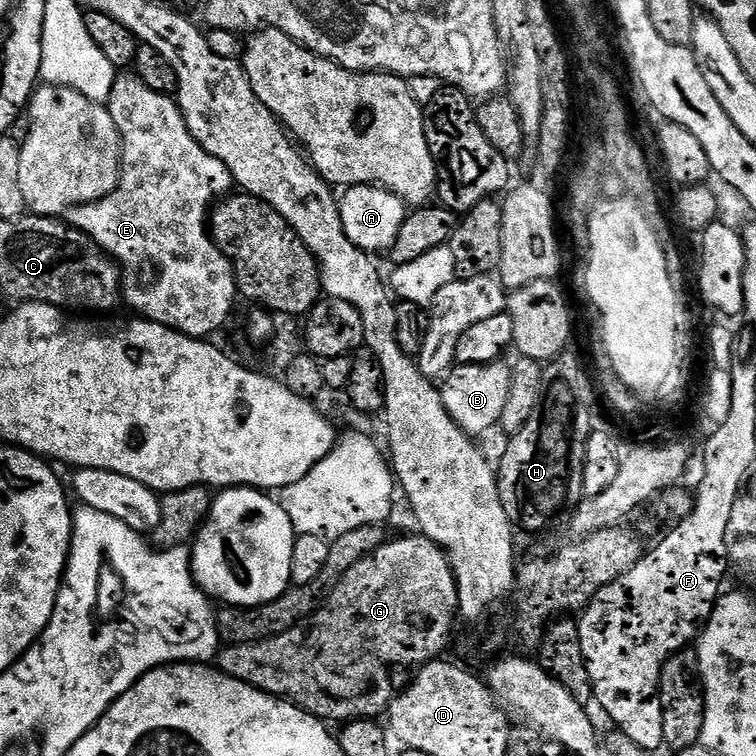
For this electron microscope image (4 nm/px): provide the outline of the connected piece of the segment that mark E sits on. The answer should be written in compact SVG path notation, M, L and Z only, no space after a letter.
M128 70L117 75L106 107L114 118L114 126L118 126L120 131L120 185L106 198L71 208L66 213L67 223L78 231L85 232L103 252L108 253L116 261L117 265L124 260L174 256L174 260L158 260L168 270L162 276L160 290L152 294L146 292L142 296L142 302L131 302L132 292L122 290L123 303L137 317L152 320L156 324L167 324L184 336L211 337L211 332L218 331L227 322L232 307L235 306L236 300L238 301L236 271L232 269L232 263L224 255L224 251L212 239L209 224L210 209L233 191L234 181L230 170L225 164L218 162L214 154L206 151L194 138L194 134L190 134L175 99L163 92L150 90L150 86L146 86L146 82L142 82L142 78L136 75L135 71Z

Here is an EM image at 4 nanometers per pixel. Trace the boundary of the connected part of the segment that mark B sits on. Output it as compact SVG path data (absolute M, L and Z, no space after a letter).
M498 359L489 364L456 364L443 377L440 397L444 408L456 425L473 438L479 438L500 423L506 398L510 398L512 381L512 364L504 363L503 359Z

